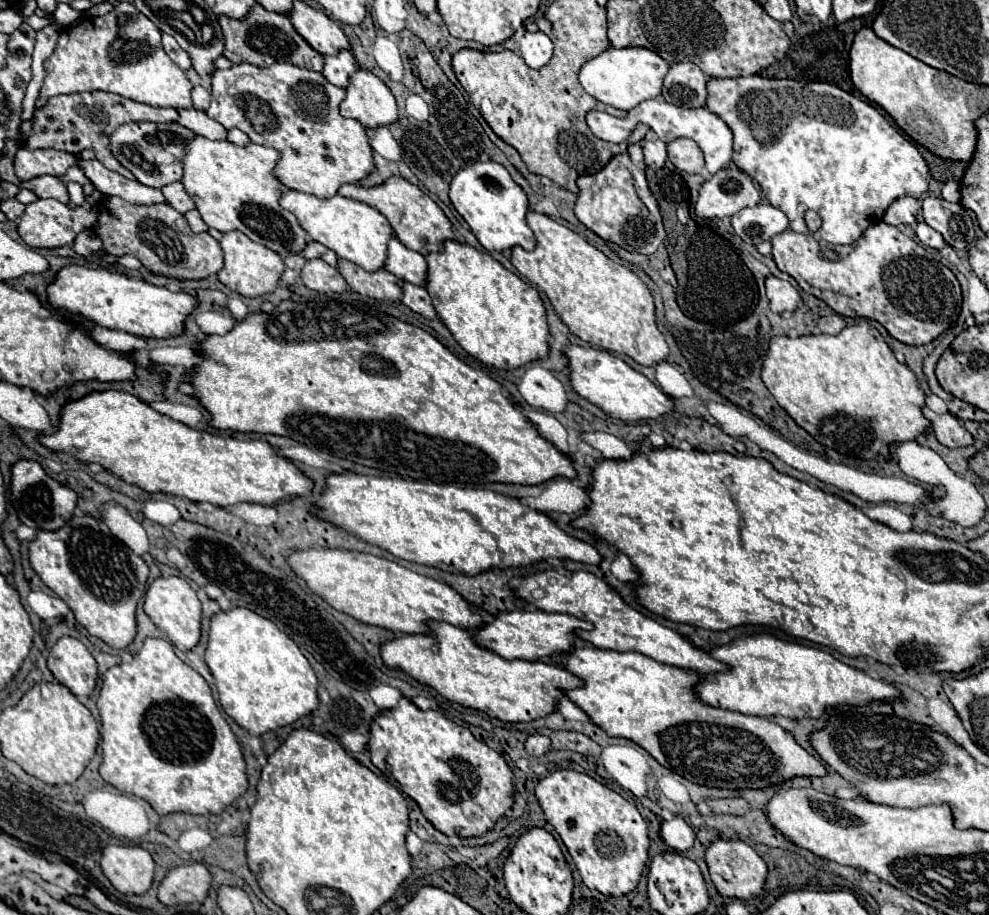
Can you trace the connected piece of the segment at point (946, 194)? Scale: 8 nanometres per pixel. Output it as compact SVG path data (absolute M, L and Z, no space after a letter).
M949 181L943 185L943 199L945 201L951 201L951 203L957 203L961 199L961 193L959 193L959 185L955 181Z

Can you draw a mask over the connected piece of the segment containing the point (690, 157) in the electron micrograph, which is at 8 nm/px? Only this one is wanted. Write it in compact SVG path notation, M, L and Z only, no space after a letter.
M679 137L667 145L667 151L669 151L671 163L685 173L701 173L705 167L703 153L701 153L699 145L691 139Z

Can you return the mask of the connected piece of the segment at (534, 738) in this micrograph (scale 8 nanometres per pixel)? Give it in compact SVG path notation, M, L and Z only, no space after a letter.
M535 733L535 735L529 735L529 739L525 741L525 751L527 751L529 755L541 757L541 755L545 755L545 753L549 751L549 745L551 745L549 737Z

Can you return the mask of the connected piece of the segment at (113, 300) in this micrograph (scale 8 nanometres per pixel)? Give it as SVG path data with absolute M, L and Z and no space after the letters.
M67 265L57 273L57 279L53 285L47 287L49 293L49 301L55 309L63 307L67 311L73 313L81 313L83 317L95 321L101 327L107 329L117 329L117 331L125 331L131 335L141 335L141 337L149 337L149 339L169 339L169 337L179 337L185 331L185 319L197 309L199 301L187 293L173 293L165 287L155 287L151 283L145 283L143 279L131 279L127 275L121 273L109 273L107 269L99 267L99 269L89 269L89 267L81 267L81 265Z

